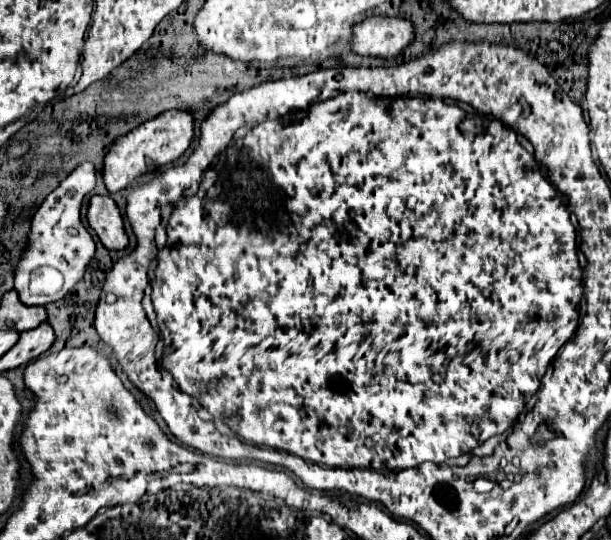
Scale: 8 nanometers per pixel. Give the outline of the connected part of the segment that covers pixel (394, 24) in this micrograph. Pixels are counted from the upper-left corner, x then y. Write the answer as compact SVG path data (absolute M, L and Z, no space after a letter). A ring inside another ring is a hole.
M367 17L353 25L353 51L369 57L393 57L413 41L413 25L401 17Z

